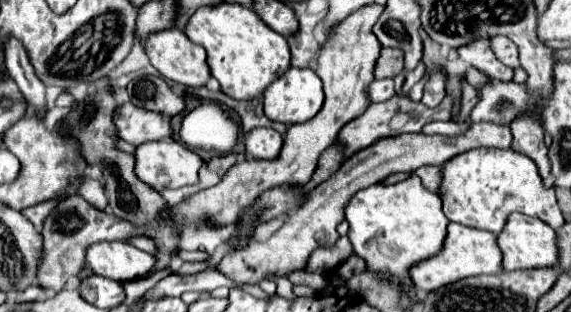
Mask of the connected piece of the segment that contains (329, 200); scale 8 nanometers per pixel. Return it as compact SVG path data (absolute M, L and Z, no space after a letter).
M472 121L464 133L454 137L416 133L416 135L398 135L394 139L380 139L378 143L374 143L374 147L366 147L358 151L358 155L352 155L346 163L342 163L342 167L328 181L324 181L316 191L310 191L304 205L292 217L288 217L282 229L276 231L268 241L264 243L250 241L244 249L232 251L218 263L218 269L224 275L230 275L230 279L234 279L236 283L250 283L250 285L256 285L268 275L288 275L290 271L304 269L314 249L334 245L334 241L338 239L336 225L344 219L342 211L346 203L354 197L354 193L358 193L360 189L378 185L392 173L414 173L418 167L424 165L442 165L454 155L470 149L478 149L478 147L508 149L510 143L512 143L510 125L488 123L488 121L480 121L480 123Z

